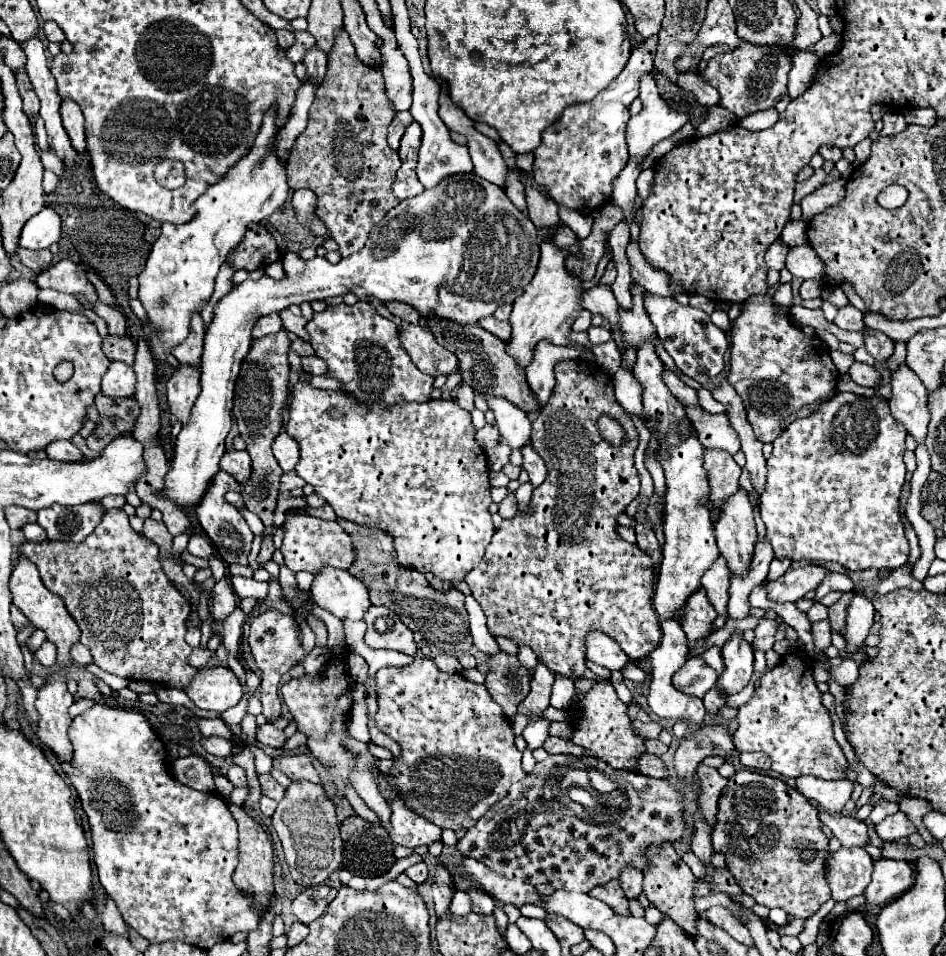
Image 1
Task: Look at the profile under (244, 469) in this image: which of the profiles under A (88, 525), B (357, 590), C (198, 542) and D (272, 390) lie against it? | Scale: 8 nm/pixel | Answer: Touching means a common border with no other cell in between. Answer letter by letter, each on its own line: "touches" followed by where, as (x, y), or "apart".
A: apart
B: apart
C: apart
D: touches (250, 464)

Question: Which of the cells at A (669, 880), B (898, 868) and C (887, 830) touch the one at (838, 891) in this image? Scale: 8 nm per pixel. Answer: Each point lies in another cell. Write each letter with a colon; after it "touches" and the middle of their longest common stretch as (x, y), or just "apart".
A: apart
B: touches (870, 878)
C: apart

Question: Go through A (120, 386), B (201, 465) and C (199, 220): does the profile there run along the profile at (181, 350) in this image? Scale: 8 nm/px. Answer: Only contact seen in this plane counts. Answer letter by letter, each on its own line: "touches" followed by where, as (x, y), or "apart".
A: apart
B: touches (203, 345)
C: touches (187, 334)

